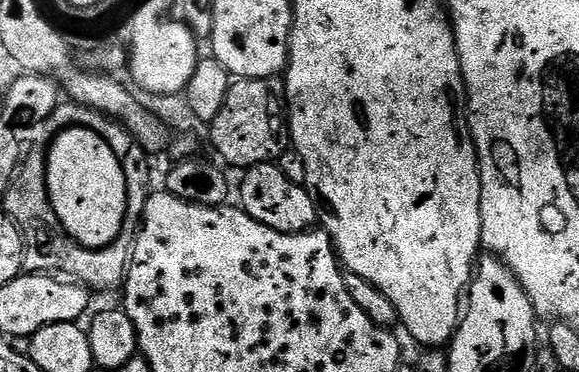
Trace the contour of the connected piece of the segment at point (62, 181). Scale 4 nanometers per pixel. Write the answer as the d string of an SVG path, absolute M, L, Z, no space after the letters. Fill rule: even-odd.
M66 129L47 150L47 193L65 231L87 249L104 249L123 226L127 214L127 180L120 154L93 129Z

